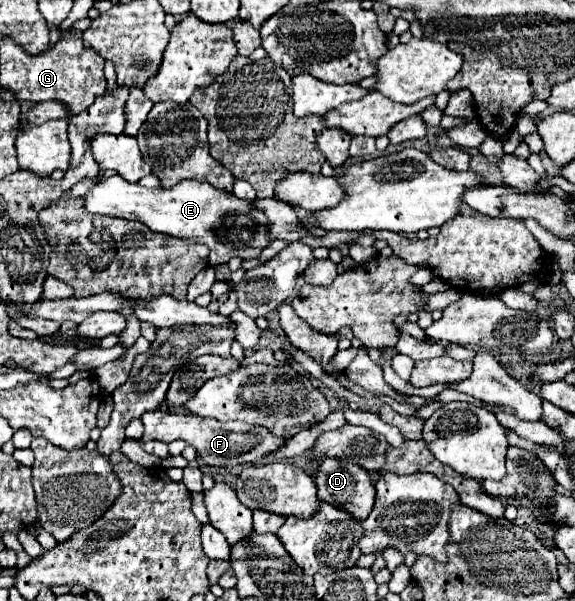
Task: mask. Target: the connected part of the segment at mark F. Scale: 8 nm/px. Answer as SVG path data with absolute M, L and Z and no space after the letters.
M153 410L145 412L141 416L145 434L143 442L147 440L163 440L163 442L173 442L173 440L185 440L189 446L193 446L203 464L207 466L235 466L243 462L255 462L259 458L265 458L267 454L279 450L285 446L287 438L275 436L263 426L253 426L245 422L219 422L215 418L201 418L201 416L183 416L167 410Z

